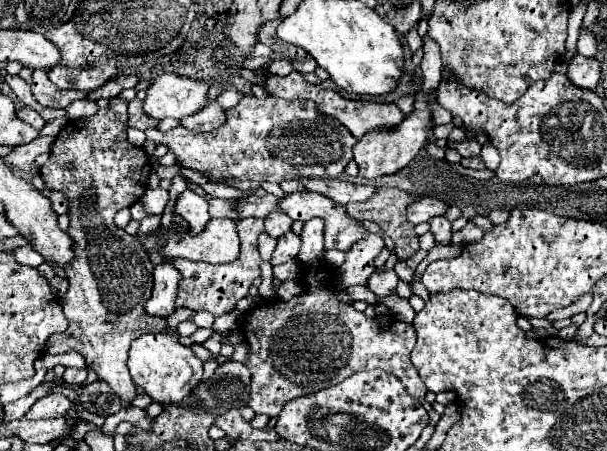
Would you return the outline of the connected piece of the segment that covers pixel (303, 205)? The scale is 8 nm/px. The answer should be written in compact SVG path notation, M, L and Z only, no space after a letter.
M312 191L290 193L286 199L280 201L278 207L280 211L288 213L292 219L300 219L300 221L308 221L312 217L322 219L326 249L340 249L346 253L348 247L356 243L356 239L362 239L368 233L360 221L348 217L344 205L338 205L320 193L312 193Z

